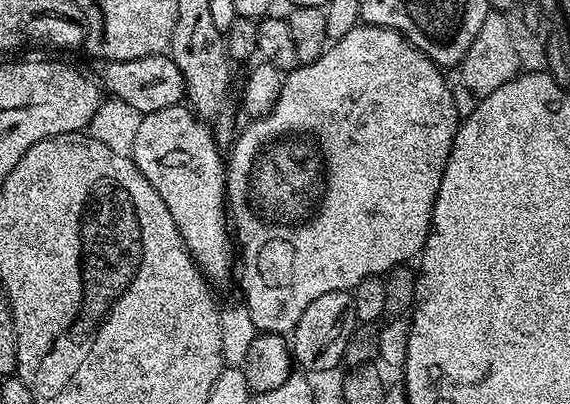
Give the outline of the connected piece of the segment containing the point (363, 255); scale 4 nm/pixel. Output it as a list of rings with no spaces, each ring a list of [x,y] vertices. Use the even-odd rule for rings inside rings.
[[[359,23],[357,28],[348,30],[344,38],[333,41],[320,58],[316,58],[311,64],[299,63],[296,71],[285,73],[276,106],[272,106],[268,115],[251,119],[250,125],[247,128],[245,125],[239,131],[234,147],[229,149],[228,159],[225,161],[228,220],[237,244],[236,263],[232,272],[235,277],[238,275],[238,288],[242,291],[241,303],[246,305],[259,333],[293,333],[296,322],[300,322],[300,314],[304,314],[304,310],[308,310],[308,306],[316,302],[320,294],[353,290],[369,276],[381,277],[397,264],[413,261],[413,256],[415,259],[425,248],[434,217],[436,194],[440,190],[444,166],[450,157],[452,142],[460,123],[458,104],[442,76],[445,76],[443,69],[432,63],[420,49],[412,46],[396,30]],[[282,252],[290,256],[287,264],[282,264]]]

